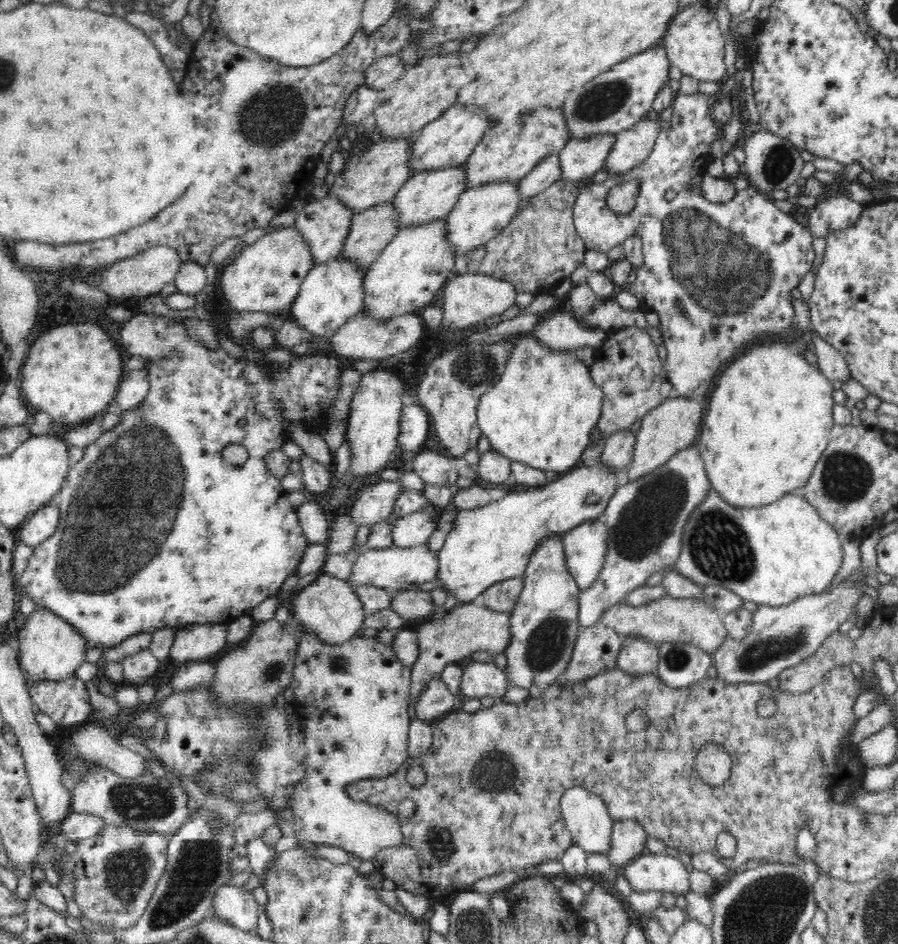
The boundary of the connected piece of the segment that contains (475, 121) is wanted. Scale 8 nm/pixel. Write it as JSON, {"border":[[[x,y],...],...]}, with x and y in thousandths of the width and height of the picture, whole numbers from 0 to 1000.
{"border":[[[510,110],[498,114],[486,127],[474,131],[463,142],[460,157],[457,157],[455,174],[459,184],[518,174],[535,146],[539,144],[541,136],[546,136],[546,131],[535,117],[512,114]]]}

